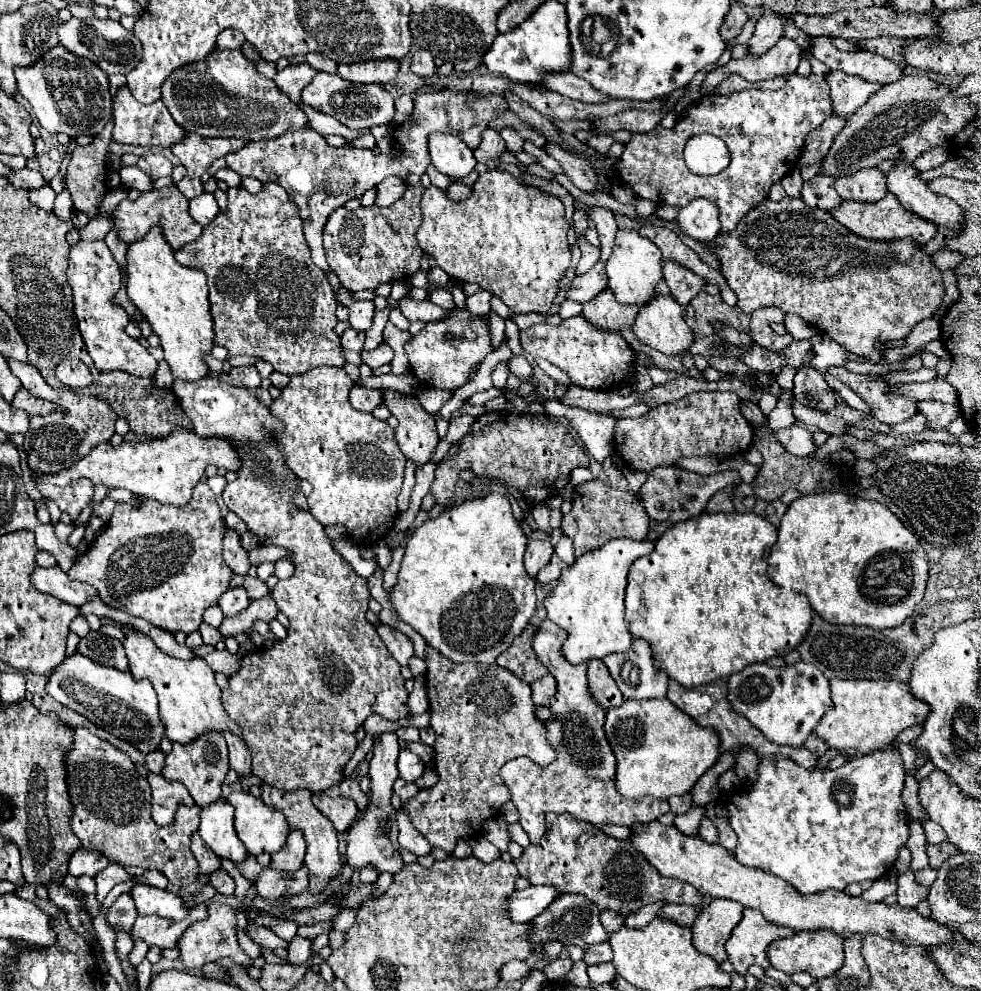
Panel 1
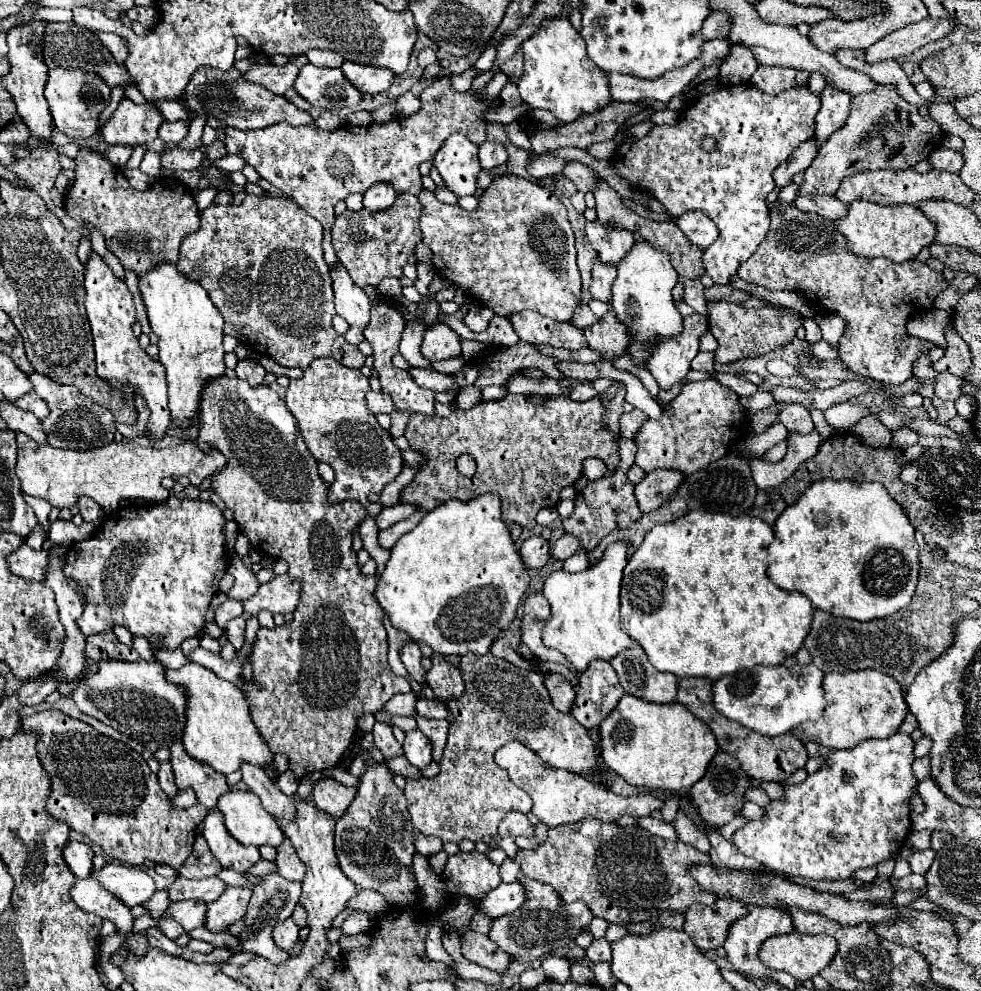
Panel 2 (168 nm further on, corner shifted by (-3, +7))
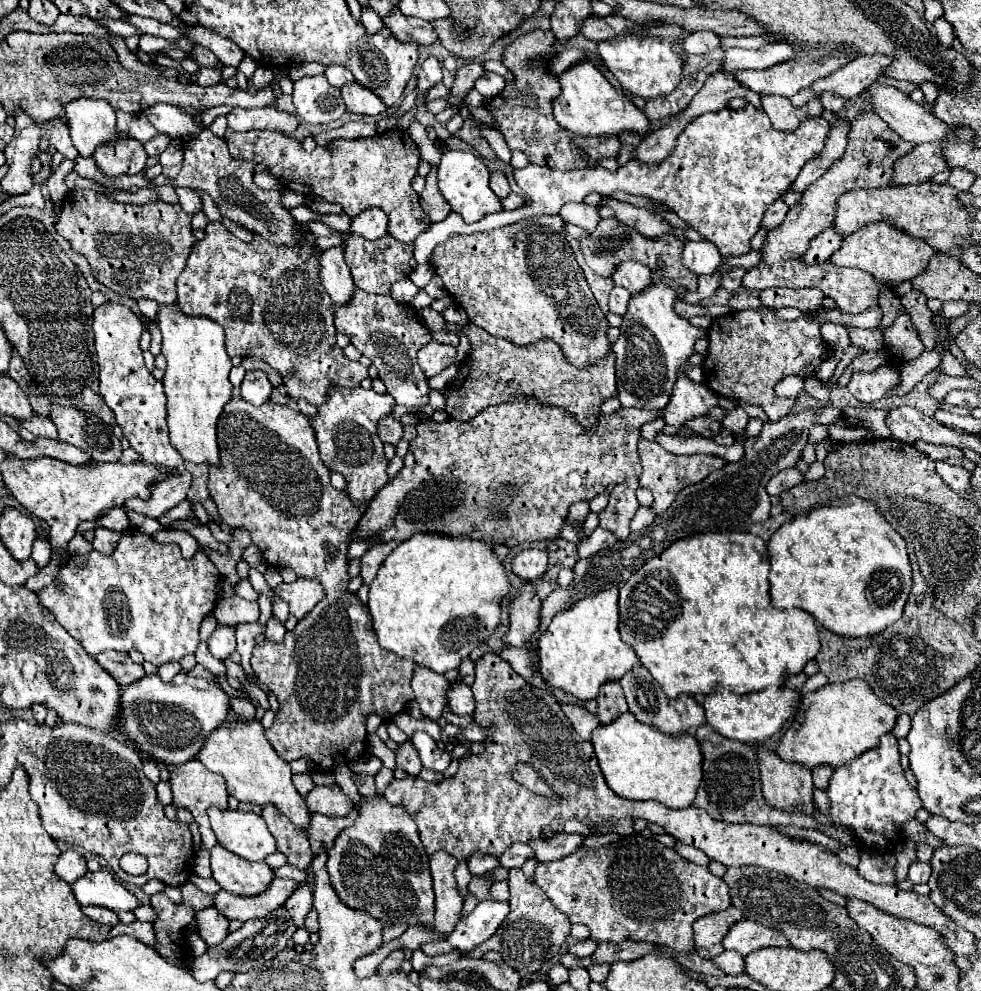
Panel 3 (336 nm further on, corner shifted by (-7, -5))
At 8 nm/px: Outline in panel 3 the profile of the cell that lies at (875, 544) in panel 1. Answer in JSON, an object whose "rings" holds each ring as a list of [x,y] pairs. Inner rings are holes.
{"rings":[[[856,496],[820,504],[782,524],[768,542],[768,560],[770,596],[776,608],[800,608],[812,614],[826,630],[848,638],[874,636],[898,622],[912,588],[912,570],[904,538],[876,512],[876,506]]]}

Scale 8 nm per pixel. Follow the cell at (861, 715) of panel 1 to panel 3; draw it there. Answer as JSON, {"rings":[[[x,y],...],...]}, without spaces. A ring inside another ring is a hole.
{"rings":[[[850,680],[844,684],[826,684],[824,688],[804,696],[802,714],[780,740],[776,754],[784,762],[796,762],[806,768],[828,764],[832,768],[852,762],[866,750],[876,748],[882,734],[896,726],[896,710],[884,704],[864,680]]]}

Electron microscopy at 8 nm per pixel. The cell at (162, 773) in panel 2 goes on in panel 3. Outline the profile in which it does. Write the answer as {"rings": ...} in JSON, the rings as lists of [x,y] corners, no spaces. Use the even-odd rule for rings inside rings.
{"rings":[[[172,804],[164,808],[164,814],[166,814],[170,820],[180,822],[180,824],[186,824],[186,826],[190,826],[190,824],[194,822],[194,820],[192,820],[192,814],[190,814],[186,808],[172,808]]]}

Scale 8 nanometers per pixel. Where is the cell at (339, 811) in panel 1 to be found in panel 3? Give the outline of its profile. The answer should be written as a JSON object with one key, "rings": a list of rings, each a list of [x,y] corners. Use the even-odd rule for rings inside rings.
{"rings":[[[314,786],[306,796],[310,812],[342,818],[352,810],[352,802],[338,786]]]}

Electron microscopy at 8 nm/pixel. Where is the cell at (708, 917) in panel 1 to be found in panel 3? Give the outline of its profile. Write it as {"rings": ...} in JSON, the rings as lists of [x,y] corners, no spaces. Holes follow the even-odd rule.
{"rings":[[[726,908],[718,912],[710,912],[694,922],[694,942],[696,942],[696,954],[710,960],[716,954],[724,952],[722,938],[730,930],[732,924],[744,920],[744,914],[738,908]]]}

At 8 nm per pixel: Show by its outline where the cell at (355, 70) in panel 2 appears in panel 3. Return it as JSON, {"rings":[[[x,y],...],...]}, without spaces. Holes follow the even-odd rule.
{"rings":[[[356,82],[342,88],[342,100],[346,104],[346,110],[352,114],[366,114],[366,116],[380,116],[386,112],[384,104],[368,92],[368,88],[360,88]]]}

